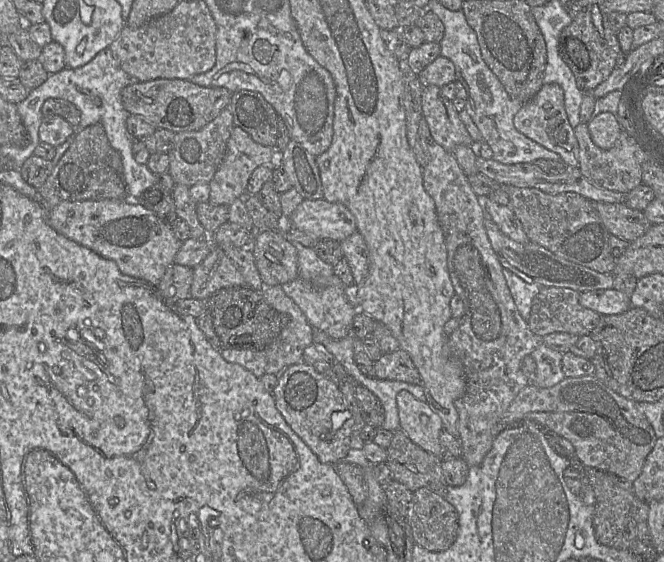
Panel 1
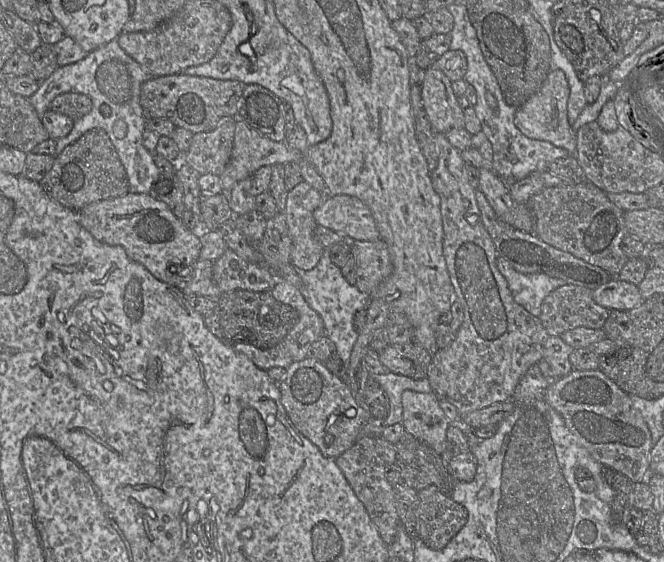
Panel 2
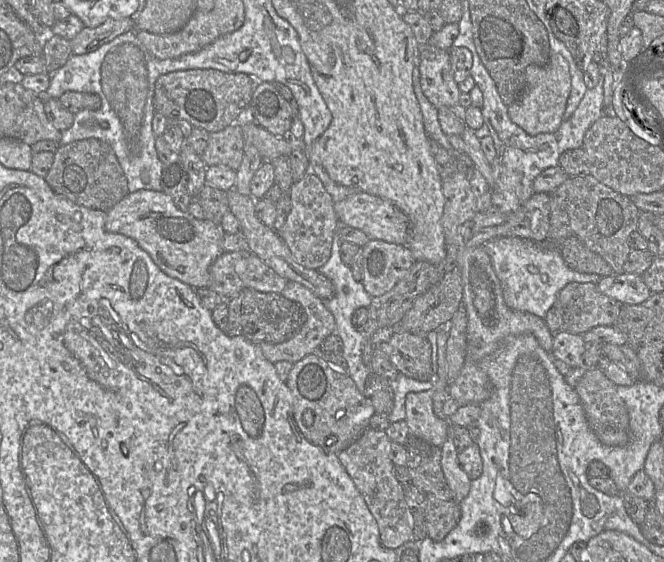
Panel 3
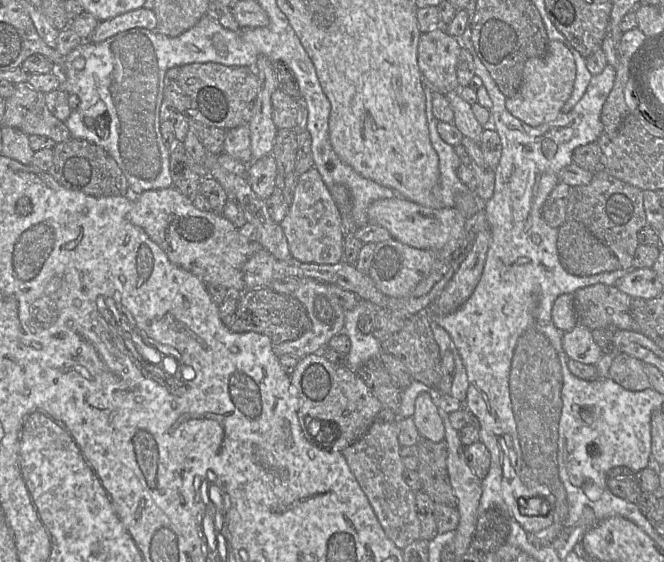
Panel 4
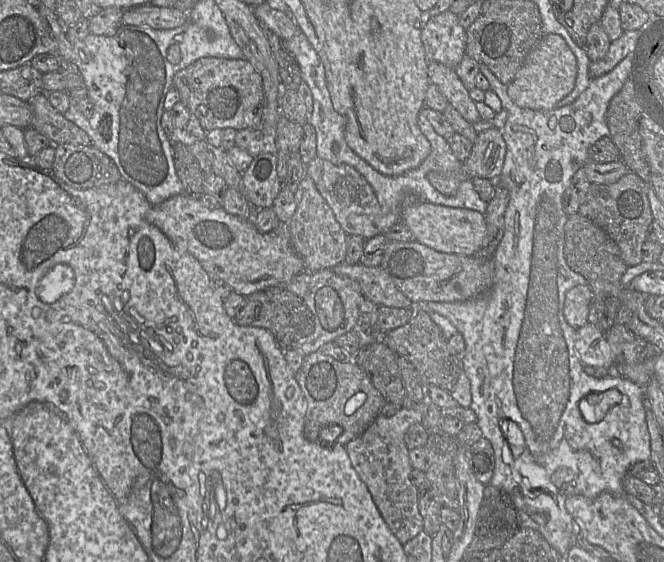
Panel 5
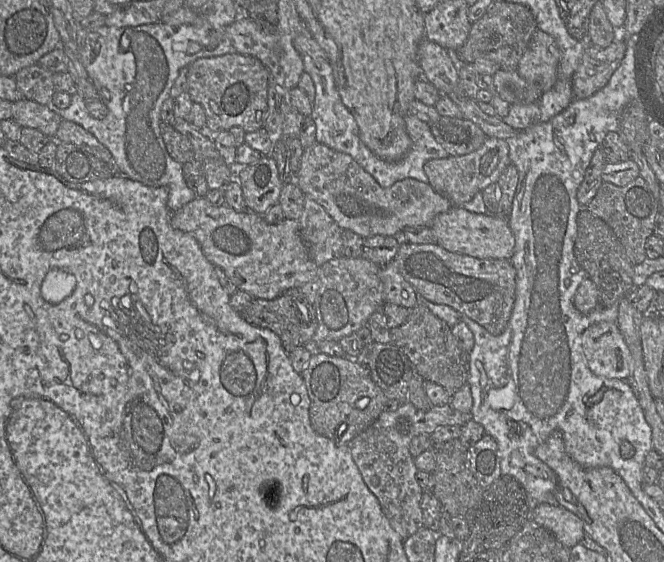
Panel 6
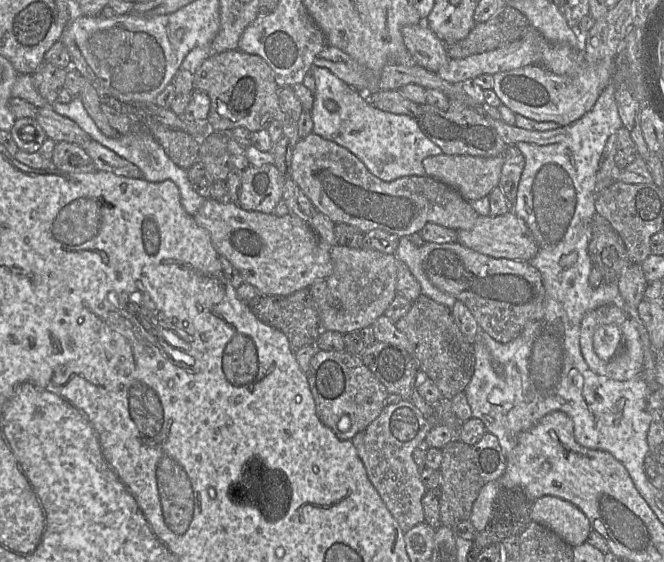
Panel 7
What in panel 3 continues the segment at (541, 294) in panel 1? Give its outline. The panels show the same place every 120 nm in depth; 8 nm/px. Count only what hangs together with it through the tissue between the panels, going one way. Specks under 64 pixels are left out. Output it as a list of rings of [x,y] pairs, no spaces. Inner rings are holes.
[[[571,282],[552,306],[562,316],[561,331],[582,335],[596,326],[614,325],[622,303],[603,294],[596,283]]]

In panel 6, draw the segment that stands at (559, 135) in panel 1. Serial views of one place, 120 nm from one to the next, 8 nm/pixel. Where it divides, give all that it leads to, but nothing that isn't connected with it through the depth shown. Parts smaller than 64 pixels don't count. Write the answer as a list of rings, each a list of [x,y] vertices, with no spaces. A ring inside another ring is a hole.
[[[537,29],[520,59],[517,72],[544,94],[556,83],[559,58],[560,51],[555,39]]]

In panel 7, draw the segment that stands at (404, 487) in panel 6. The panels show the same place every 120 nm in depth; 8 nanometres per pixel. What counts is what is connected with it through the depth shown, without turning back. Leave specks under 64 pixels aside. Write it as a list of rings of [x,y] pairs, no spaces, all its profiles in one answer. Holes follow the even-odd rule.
[[[401,400],[385,405],[379,416],[351,439],[369,481],[404,533],[425,521],[422,498],[427,490],[421,480],[421,469],[413,459],[413,452],[436,425],[439,422],[435,411],[434,416],[424,417],[411,400]]]

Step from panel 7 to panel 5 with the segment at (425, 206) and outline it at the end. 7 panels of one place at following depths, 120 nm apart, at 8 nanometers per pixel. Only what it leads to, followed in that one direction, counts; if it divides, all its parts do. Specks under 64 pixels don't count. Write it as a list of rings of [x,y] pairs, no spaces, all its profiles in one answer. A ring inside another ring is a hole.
[[[316,157],[307,165],[307,176],[315,183],[319,193],[332,209],[336,220],[347,235],[357,235],[364,239],[383,234],[391,226],[401,221],[402,210],[420,203],[413,194],[407,194],[402,207],[382,208],[367,180],[352,166],[335,165]]]

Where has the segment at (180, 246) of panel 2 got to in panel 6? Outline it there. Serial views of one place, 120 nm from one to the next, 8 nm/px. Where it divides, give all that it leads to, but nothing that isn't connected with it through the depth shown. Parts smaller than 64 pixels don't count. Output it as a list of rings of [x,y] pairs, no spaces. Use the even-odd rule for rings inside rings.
[[[195,198],[179,210],[171,212],[170,222],[175,229],[193,236],[206,259],[215,267],[222,268],[238,290],[247,292],[253,298],[273,300],[288,289],[299,288],[318,275],[319,267],[309,256],[296,220],[284,219],[272,225],[254,212],[237,212],[227,205],[216,207],[206,198]]]

